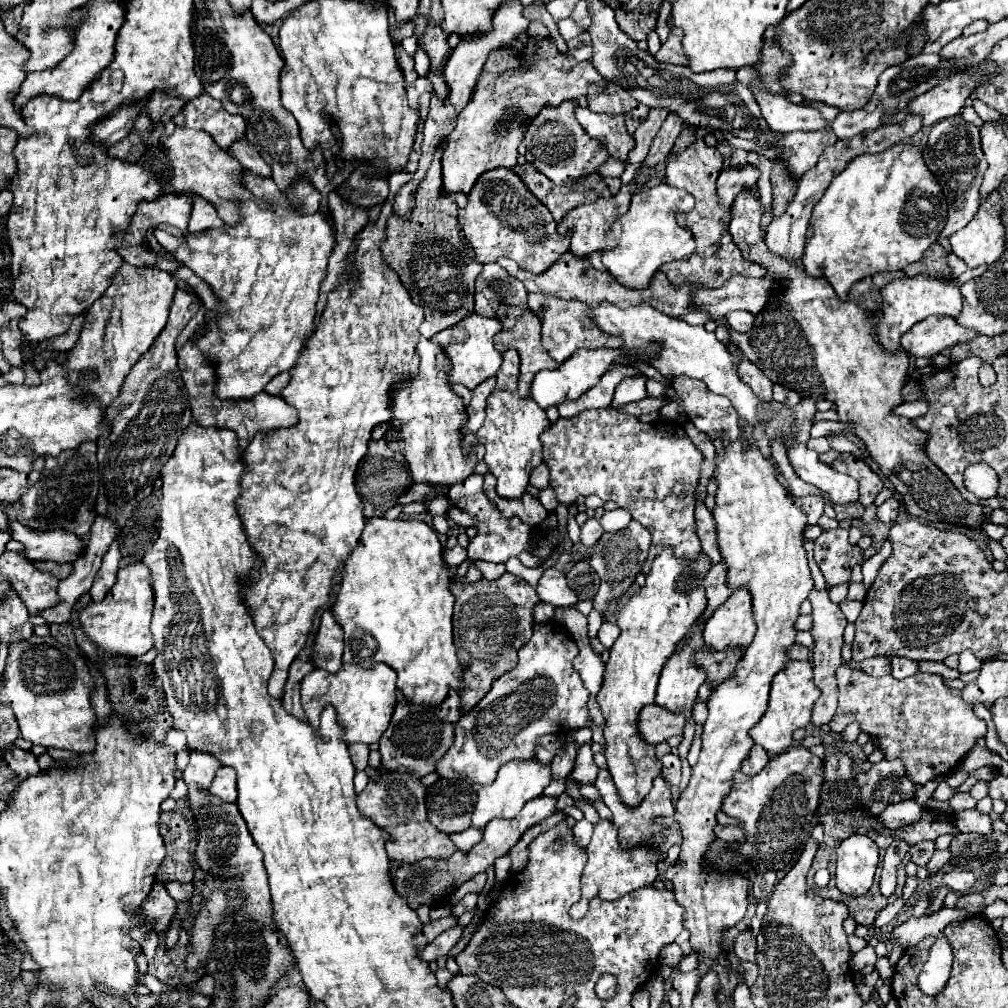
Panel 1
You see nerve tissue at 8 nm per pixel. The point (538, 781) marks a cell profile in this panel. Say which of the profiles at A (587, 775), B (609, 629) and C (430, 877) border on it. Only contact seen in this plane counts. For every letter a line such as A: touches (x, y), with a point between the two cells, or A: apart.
A: apart
B: apart
C: touches (516, 814)

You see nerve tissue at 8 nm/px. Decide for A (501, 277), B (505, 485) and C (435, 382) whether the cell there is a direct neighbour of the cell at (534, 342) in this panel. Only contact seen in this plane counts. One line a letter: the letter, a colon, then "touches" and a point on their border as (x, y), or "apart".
A: touches (511, 304)
B: touches (518, 372)
C: apart

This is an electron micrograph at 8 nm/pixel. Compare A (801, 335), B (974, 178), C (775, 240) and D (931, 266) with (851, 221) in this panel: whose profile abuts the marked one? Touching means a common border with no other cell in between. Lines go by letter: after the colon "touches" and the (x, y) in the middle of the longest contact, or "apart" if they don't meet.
A: touches (831, 284)
B: touches (940, 187)
C: touches (829, 185)
D: touches (921, 257)

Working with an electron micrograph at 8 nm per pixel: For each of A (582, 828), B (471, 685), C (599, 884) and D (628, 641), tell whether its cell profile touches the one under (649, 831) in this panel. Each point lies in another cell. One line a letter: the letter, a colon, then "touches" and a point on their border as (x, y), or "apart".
A: apart
B: apart
C: touches (636, 844)
D: touches (621, 797)

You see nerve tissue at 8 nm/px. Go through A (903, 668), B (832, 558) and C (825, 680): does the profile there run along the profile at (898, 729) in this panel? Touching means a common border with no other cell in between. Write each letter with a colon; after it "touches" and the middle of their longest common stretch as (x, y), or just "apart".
A: touches (902, 678)
B: apart
C: touches (838, 695)

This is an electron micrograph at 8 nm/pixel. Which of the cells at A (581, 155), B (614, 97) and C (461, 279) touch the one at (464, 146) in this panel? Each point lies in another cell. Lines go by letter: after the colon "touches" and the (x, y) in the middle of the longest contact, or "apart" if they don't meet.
A: touches (542, 108)
B: touches (598, 87)
C: touches (441, 174)

